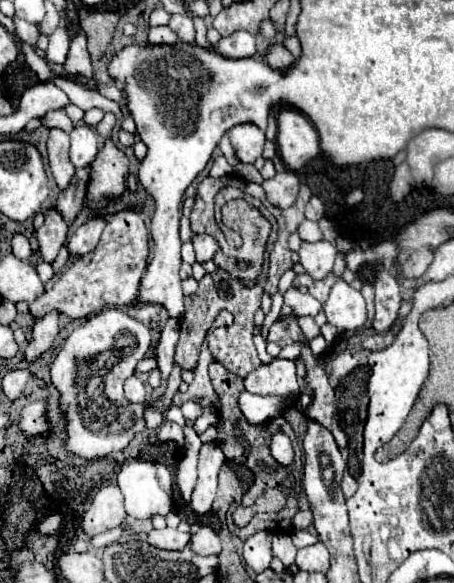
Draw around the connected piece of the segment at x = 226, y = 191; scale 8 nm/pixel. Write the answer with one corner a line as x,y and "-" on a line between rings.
226,186
226,188
222,188
218,192
218,196
216,196
216,220
218,220
218,224
220,224
220,208
222,208
222,204
226,204
230,200
236,200
236,198
242,198
242,196
244,196
244,192
238,190
238,188
232,188
232,186

